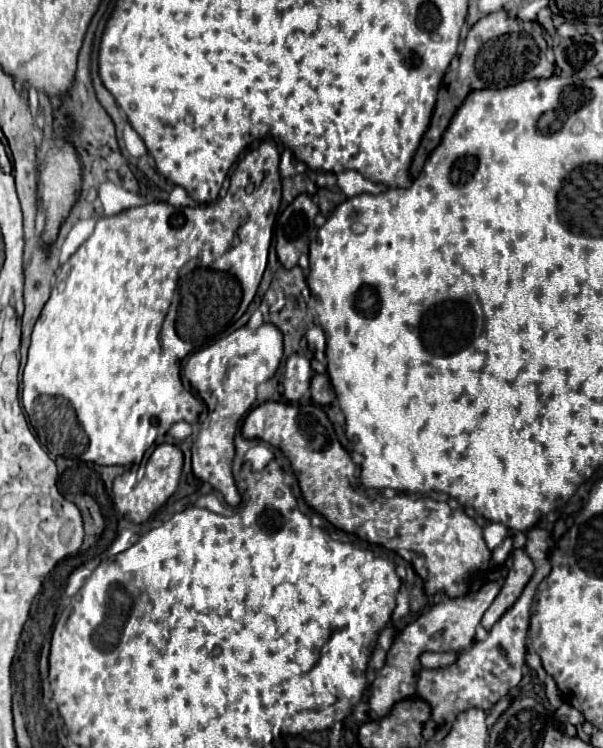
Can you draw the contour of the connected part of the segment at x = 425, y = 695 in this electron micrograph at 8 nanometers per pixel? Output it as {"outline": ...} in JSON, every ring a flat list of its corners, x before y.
{"outline":[[541,528,529,530,525,552,529,554,529,558,535,564,535,574,529,580,529,584,525,586,519,600,513,604,513,608,507,610,505,616,491,628,487,640,473,642,469,652,459,656,459,660,453,666,437,668,437,670,427,670,427,668,421,670,417,692,431,706,431,710,433,710,431,718,435,718,437,726,453,722,453,718,457,718,457,714,461,714,463,710,467,710,471,706,481,708,481,710,489,710,511,688,515,688,521,682,521,676,523,676,521,668,525,664,525,650,527,650,525,636,527,636,527,628,529,628,531,602,533,602,533,596,535,596,539,582,551,572,549,550,551,550,549,534]]}

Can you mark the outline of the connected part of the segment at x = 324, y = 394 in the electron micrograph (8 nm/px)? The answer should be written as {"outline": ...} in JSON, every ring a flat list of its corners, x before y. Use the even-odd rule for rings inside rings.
{"outline":[[313,374,311,380,311,398,317,404,331,404,335,400,335,392,327,374]]}

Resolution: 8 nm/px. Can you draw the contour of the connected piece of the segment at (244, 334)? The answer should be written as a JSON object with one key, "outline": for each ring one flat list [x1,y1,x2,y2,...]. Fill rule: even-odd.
{"outline":[[263,324,257,330,243,326,207,346,207,350,193,352,183,368,183,376,189,380,191,388,199,392,208,408,208,418,202,423,192,447,192,471,199,480,205,480,219,490,229,506,239,506,241,502,231,474,231,462,235,456,233,436,237,432,237,424,253,406,257,386,275,374,281,356,283,336,273,324]]}

